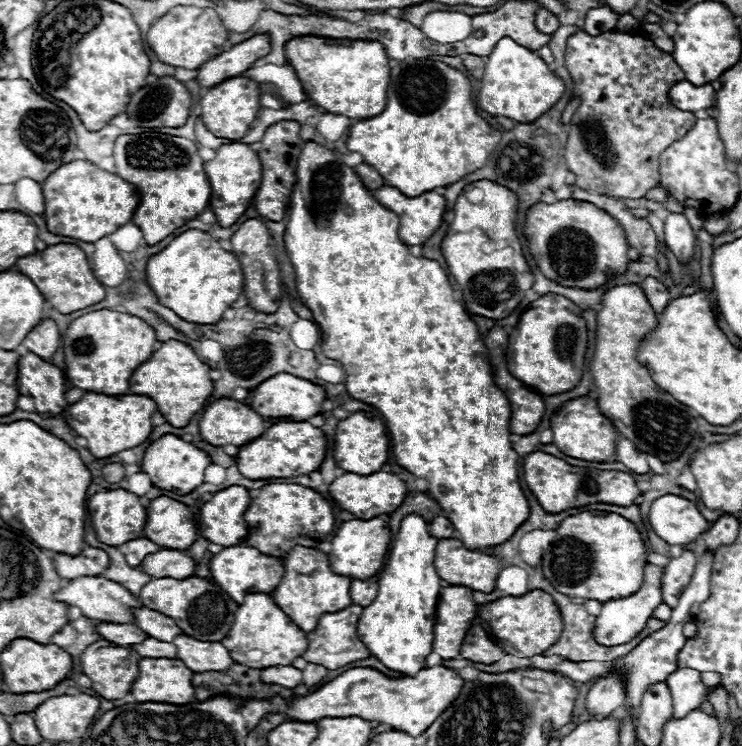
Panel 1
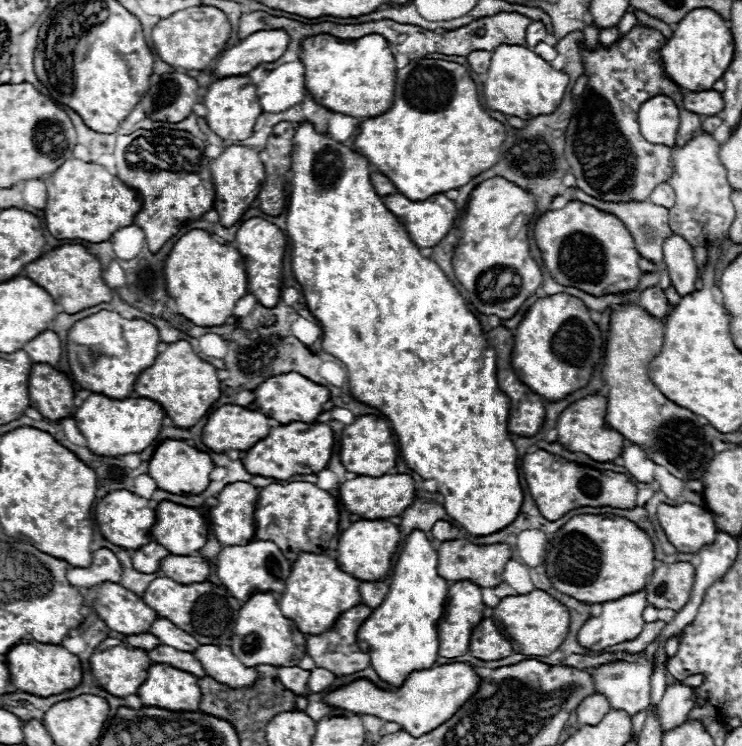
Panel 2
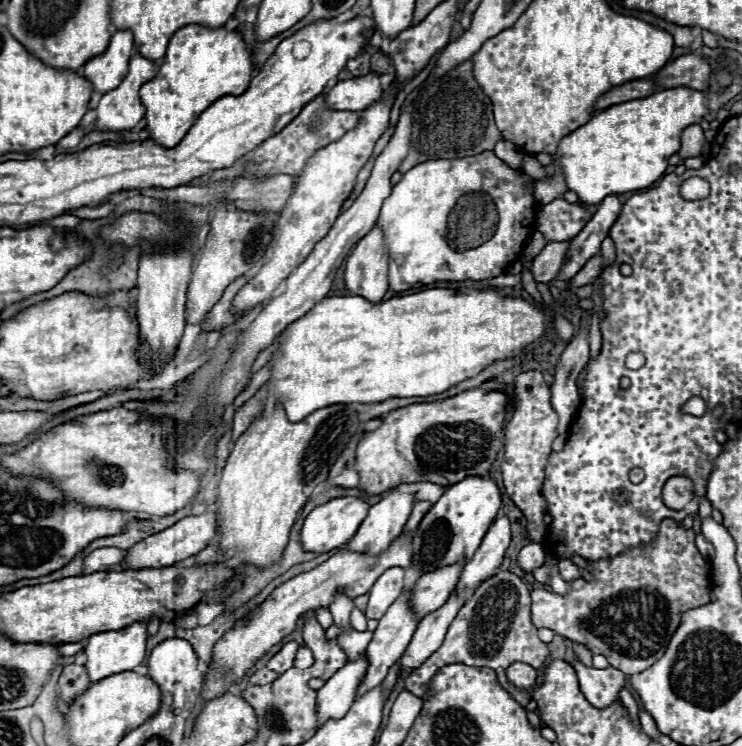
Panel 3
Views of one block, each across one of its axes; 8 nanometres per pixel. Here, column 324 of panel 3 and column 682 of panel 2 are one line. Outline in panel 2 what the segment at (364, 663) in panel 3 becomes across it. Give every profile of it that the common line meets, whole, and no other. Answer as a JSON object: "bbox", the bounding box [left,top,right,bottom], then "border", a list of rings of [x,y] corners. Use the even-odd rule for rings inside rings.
{"bbox":[658,682,696,730],"border":[[[674,682],[666,688],[664,698],[658,702],[658,710],[660,710],[660,724],[662,730],[672,730],[676,726],[680,726],[688,712],[694,708],[696,704],[696,696],[694,696],[694,688],[684,686],[682,682]]]}

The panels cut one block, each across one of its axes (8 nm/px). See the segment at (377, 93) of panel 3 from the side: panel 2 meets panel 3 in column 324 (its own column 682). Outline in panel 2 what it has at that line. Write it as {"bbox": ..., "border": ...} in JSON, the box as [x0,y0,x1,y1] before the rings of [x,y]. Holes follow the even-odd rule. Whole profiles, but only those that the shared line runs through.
{"bbox":[682,90,724,116],"border":[[[702,90],[702,92],[684,92],[682,106],[696,114],[714,116],[724,108],[722,94],[716,90]]]}

